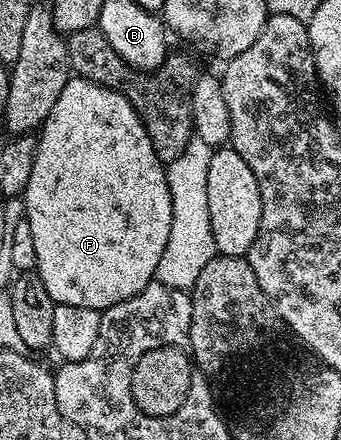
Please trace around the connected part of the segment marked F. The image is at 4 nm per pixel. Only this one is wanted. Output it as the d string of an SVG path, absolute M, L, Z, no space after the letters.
M79 77L69 78L67 85L58 93L58 101L54 101L54 109L46 117L44 126L38 132L36 156L34 157L34 173L30 173L30 185L26 185L22 196L24 214L30 223L30 231L34 233L34 253L36 254L35 270L42 277L42 285L46 285L46 293L57 303L89 307L101 313L116 303L134 297L148 283L153 282L158 261L162 261L162 249L166 249L166 241L170 237L170 221L172 206L170 205L170 189L168 188L168 172L165 164L154 153L154 145L138 117L138 113L118 92L97 83L91 83Z

